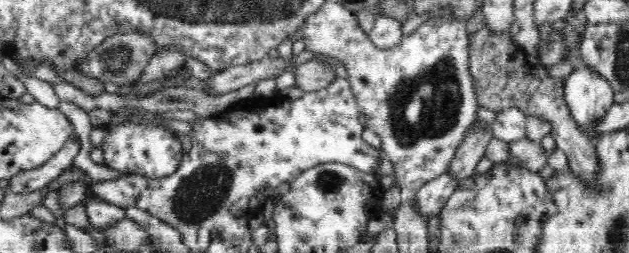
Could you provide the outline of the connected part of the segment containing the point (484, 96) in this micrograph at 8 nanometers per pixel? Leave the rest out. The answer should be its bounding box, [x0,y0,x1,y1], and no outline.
[469,26,599,186]

